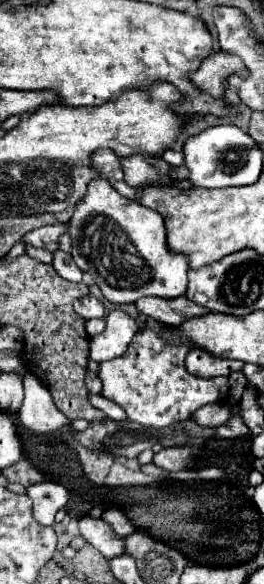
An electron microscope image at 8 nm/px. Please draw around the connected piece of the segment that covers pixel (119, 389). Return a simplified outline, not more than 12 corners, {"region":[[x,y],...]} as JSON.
{"region":[[141,328],[99,362],[101,396],[141,426],[169,426],[229,396],[185,368],[191,344]]}

